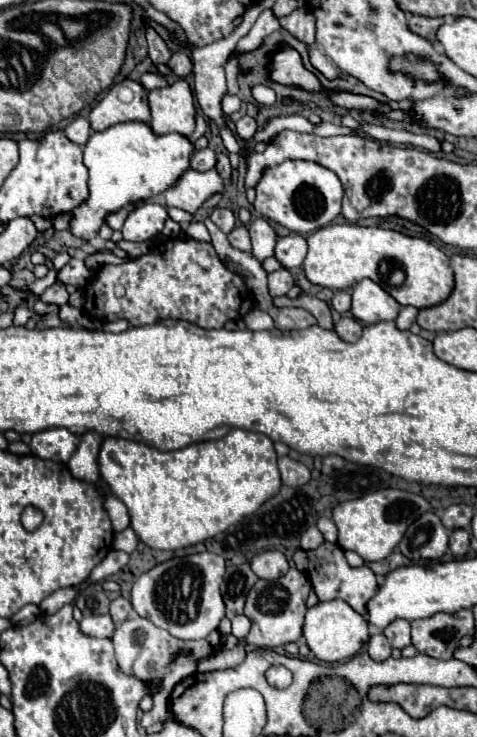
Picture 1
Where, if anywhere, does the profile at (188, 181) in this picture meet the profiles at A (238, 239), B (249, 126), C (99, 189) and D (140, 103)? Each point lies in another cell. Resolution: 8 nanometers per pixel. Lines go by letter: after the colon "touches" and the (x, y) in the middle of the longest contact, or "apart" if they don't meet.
A: apart
B: apart
C: touches (177, 179)
D: apart

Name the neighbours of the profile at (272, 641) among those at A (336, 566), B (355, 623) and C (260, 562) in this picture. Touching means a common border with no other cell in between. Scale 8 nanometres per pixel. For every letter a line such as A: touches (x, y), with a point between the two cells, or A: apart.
A: touches (305, 575)
B: touches (304, 621)
C: touches (276, 579)

